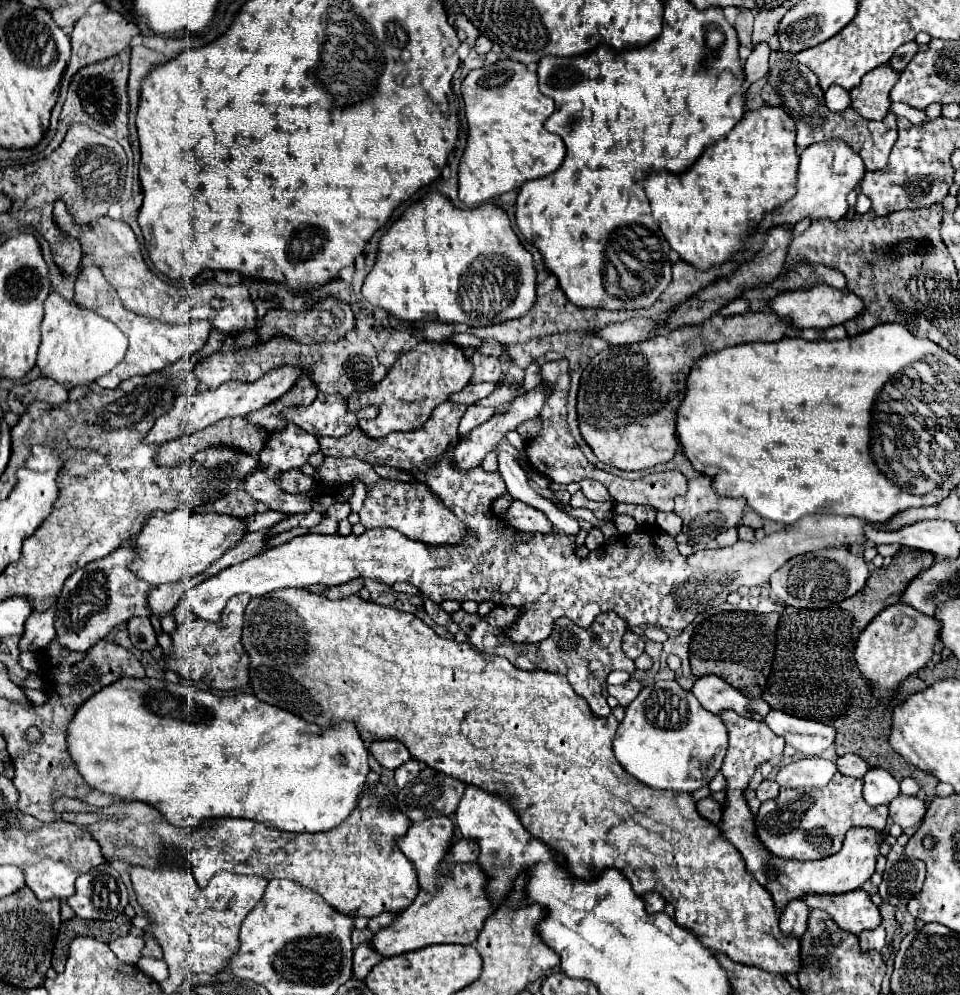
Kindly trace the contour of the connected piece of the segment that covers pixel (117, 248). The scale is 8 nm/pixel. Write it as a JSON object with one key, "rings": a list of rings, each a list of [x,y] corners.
{"rings":[[[63,201],[55,203],[53,219],[61,231],[65,231],[67,235],[75,237],[81,243],[81,249],[87,261],[97,265],[103,271],[109,285],[117,291],[121,305],[127,307],[129,311],[135,311],[137,315],[145,315],[145,317],[151,317],[151,319],[157,319],[169,325],[187,325],[189,321],[207,319],[221,333],[237,333],[245,329],[255,329],[257,325],[255,305],[245,291],[243,295],[231,301],[223,301],[219,299],[219,295],[215,295],[215,289],[217,289],[215,281],[207,281],[205,285],[197,285],[197,283],[175,285],[175,283],[161,281],[143,261],[141,245],[133,229],[125,221],[113,221],[111,217],[99,217],[99,219],[93,219],[93,223],[89,225],[77,225],[73,217],[69,215]]]}

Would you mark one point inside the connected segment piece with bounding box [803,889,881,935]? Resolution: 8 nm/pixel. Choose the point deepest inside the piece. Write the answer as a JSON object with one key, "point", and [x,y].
{"point":[854,911]}

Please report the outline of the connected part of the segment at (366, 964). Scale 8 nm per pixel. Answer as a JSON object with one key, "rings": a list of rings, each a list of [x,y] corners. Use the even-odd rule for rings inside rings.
{"rings":[[[363,943],[355,949],[355,955],[353,955],[353,977],[355,979],[365,979],[367,973],[371,971],[371,967],[375,963],[379,963],[383,957],[379,953],[375,953],[369,943]]]}

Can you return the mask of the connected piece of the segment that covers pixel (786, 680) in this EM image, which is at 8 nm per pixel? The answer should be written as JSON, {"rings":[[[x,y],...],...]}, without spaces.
{"rings":[[[901,547],[901,551],[893,555],[887,567],[875,569],[869,575],[863,591],[859,591],[857,595],[841,603],[833,603],[825,609],[785,607],[777,627],[777,649],[771,675],[763,691],[763,699],[771,705],[771,709],[779,709],[795,717],[815,719],[835,727],[835,743],[839,755],[861,755],[869,767],[885,769],[897,781],[901,781],[903,777],[913,777],[927,791],[927,803],[935,797],[937,779],[933,775],[917,771],[917,767],[905,763],[905,759],[901,759],[889,747],[893,703],[877,703],[869,683],[857,669],[853,651],[857,637],[871,623],[871,619],[885,607],[899,603],[899,595],[903,595],[909,581],[913,581],[921,571],[929,569],[933,561],[933,555],[929,555],[927,551]]]}

